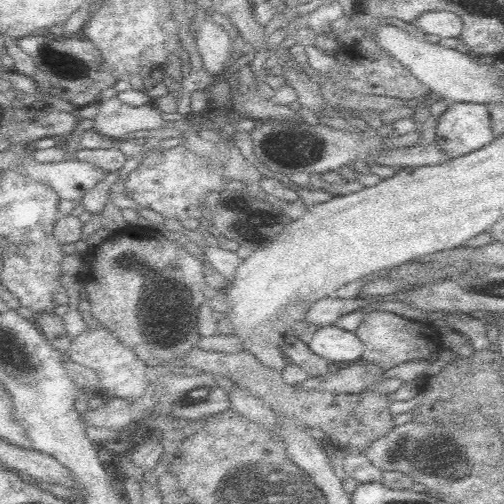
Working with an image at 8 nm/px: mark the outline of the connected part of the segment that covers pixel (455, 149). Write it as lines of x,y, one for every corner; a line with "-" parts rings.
456,102
438,120
436,142
448,157
459,158
494,140
488,105

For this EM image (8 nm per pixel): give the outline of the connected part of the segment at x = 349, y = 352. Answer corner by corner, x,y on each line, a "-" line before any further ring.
334,325
319,327
308,345
314,354
339,365
361,359
365,349
355,332

